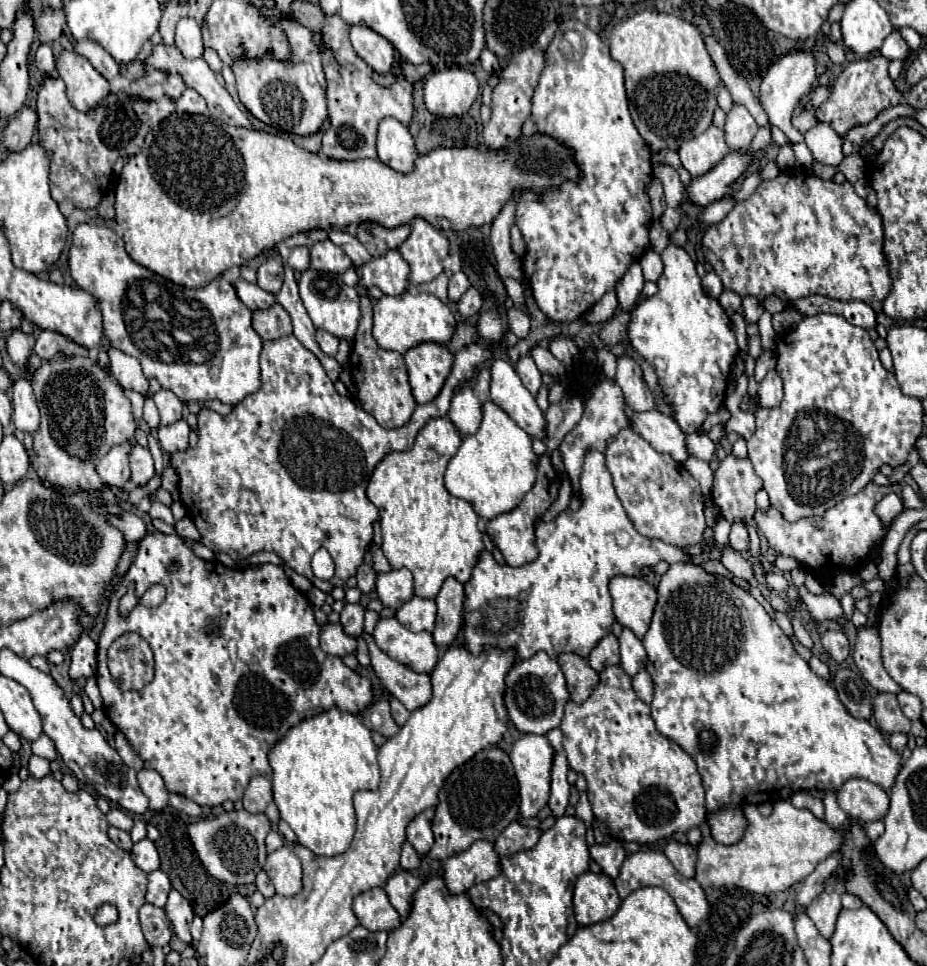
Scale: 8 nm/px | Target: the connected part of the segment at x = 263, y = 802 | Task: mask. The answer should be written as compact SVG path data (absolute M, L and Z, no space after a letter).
M253 777L243 795L243 807L249 813L263 813L265 807L273 801L271 781L267 777Z

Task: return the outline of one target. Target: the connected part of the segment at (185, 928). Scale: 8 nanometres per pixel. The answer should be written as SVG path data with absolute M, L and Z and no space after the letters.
M171 891L169 893L169 901L165 905L165 913L169 917L169 921L173 923L173 929L175 929L175 935L185 941L185 943L191 943L193 937L191 937L191 921L193 921L193 909L189 905L189 901L179 893L179 891Z

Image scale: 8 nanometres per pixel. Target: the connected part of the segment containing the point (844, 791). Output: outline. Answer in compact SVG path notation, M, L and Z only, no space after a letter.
M849 779L837 789L839 807L863 823L881 821L889 811L889 795L865 779Z

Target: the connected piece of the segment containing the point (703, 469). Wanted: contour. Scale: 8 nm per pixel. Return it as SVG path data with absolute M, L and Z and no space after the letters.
M689 457L683 467L701 483L701 489L703 493L709 493L711 491L711 485L713 485L713 475L711 475L711 469L709 469L709 463L705 461L699 461L699 459L693 459Z

